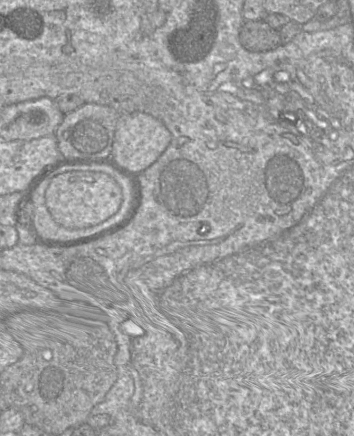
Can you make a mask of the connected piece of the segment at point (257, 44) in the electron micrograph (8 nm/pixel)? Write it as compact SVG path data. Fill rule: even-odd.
M262 19L245 20L239 33L239 41L247 50L261 52L277 47L280 36L278 31Z

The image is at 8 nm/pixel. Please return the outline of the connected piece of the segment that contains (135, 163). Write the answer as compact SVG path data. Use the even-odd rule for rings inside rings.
M144 112L120 113L114 134L111 159L123 168L137 174L150 167L171 142L171 132L165 124Z

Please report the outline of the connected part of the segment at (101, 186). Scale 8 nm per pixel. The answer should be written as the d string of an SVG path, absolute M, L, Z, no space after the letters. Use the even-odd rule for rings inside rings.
M69 171L57 175L45 194L46 206L53 219L69 229L82 229L98 225L119 210L123 194L118 182L110 175L95 171Z

